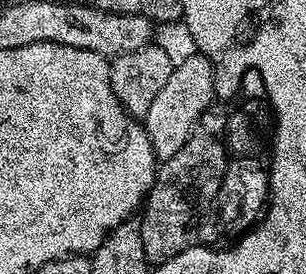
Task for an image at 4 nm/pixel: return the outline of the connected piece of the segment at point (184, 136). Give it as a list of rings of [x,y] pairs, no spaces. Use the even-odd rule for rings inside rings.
[[[196,52],[192,59],[184,59],[174,67],[172,75],[168,75],[168,83],[152,99],[152,107],[148,107],[144,124],[146,134],[152,143],[152,151],[159,162],[172,159],[180,147],[184,147],[186,140],[195,132],[194,124],[206,113],[210,104],[215,104],[214,95],[214,65],[209,57],[203,57]]]

